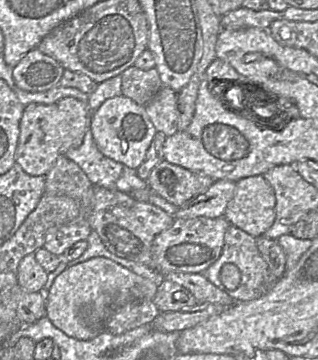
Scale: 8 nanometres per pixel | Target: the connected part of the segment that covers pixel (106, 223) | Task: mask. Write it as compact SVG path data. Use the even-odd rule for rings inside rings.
M95 186L94 206L88 219L92 231L100 237L106 249L113 255L144 265L150 269L159 270L152 254L152 245L155 237L172 226L174 217L165 213L150 202L141 202L130 194L123 193L114 187Z

